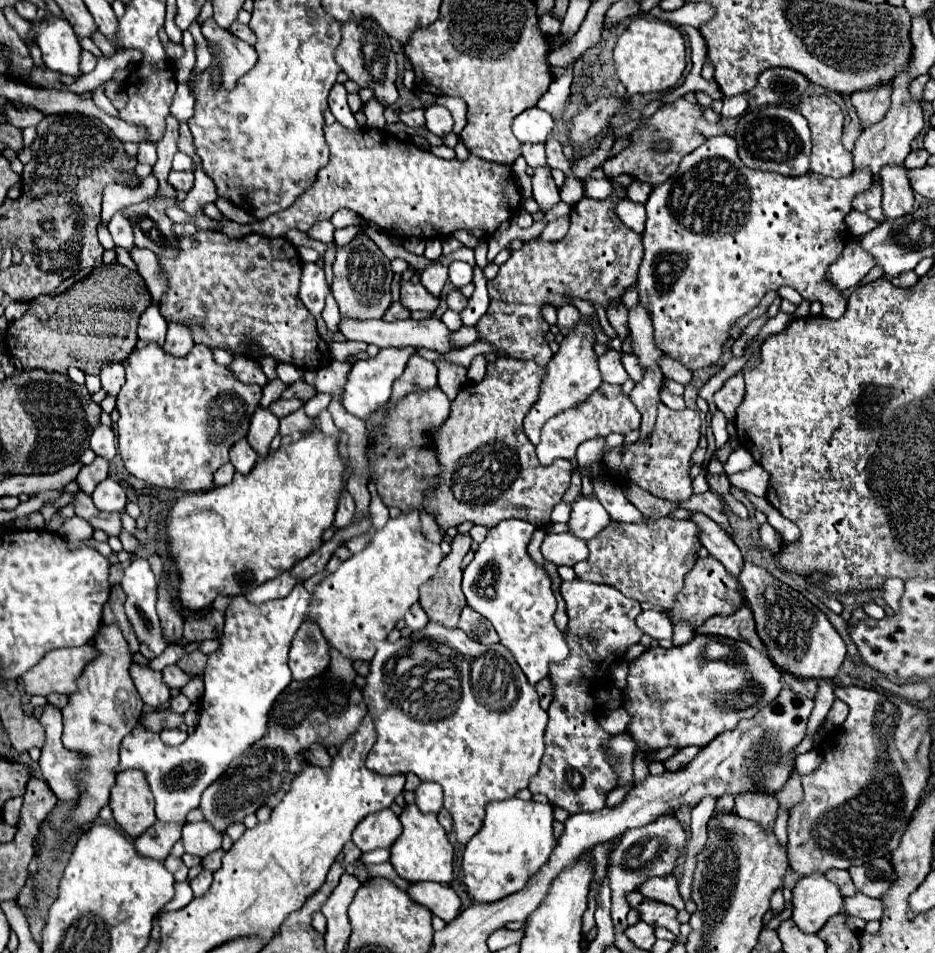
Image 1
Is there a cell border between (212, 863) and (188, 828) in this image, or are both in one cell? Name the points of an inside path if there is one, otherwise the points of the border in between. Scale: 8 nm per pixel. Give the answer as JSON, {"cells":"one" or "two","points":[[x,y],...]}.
{"cells":"two","points":[[202,858],[209,855],[209,853],[213,853],[213,851],[218,851],[219,849],[221,849]]}

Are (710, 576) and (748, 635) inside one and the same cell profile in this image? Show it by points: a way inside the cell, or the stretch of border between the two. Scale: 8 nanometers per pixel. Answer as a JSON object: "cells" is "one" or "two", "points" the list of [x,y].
{"cells":"two","points":[[695,632],[697,627],[700,627],[707,619],[717,615],[732,615],[739,607],[745,604]]}

